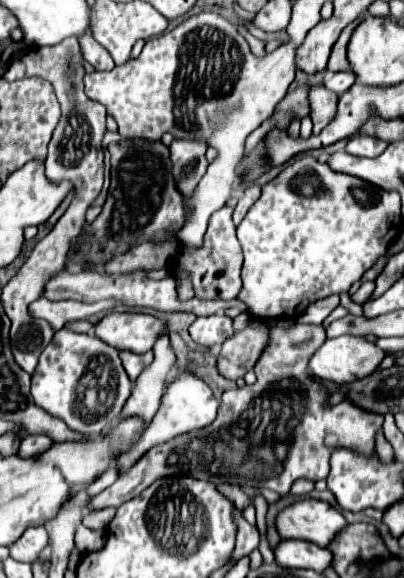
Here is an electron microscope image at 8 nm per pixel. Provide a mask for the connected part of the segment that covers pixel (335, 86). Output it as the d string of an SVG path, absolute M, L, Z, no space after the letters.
M347 70L347 72L329 74L323 84L325 84L325 88L329 88L329 90L333 90L333 92L337 92L341 96L343 92L347 92L355 84L355 72Z

